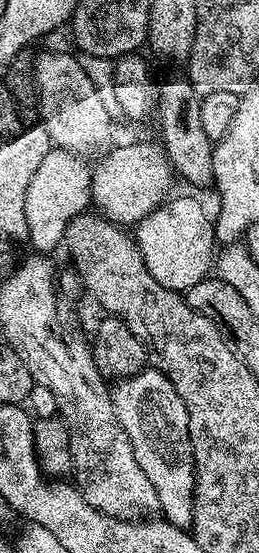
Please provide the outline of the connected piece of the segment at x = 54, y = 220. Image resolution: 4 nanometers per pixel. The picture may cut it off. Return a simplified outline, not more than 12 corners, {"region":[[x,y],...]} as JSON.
{"region":[[51,147],[24,194],[27,241],[50,254],[91,205],[91,165]]}

